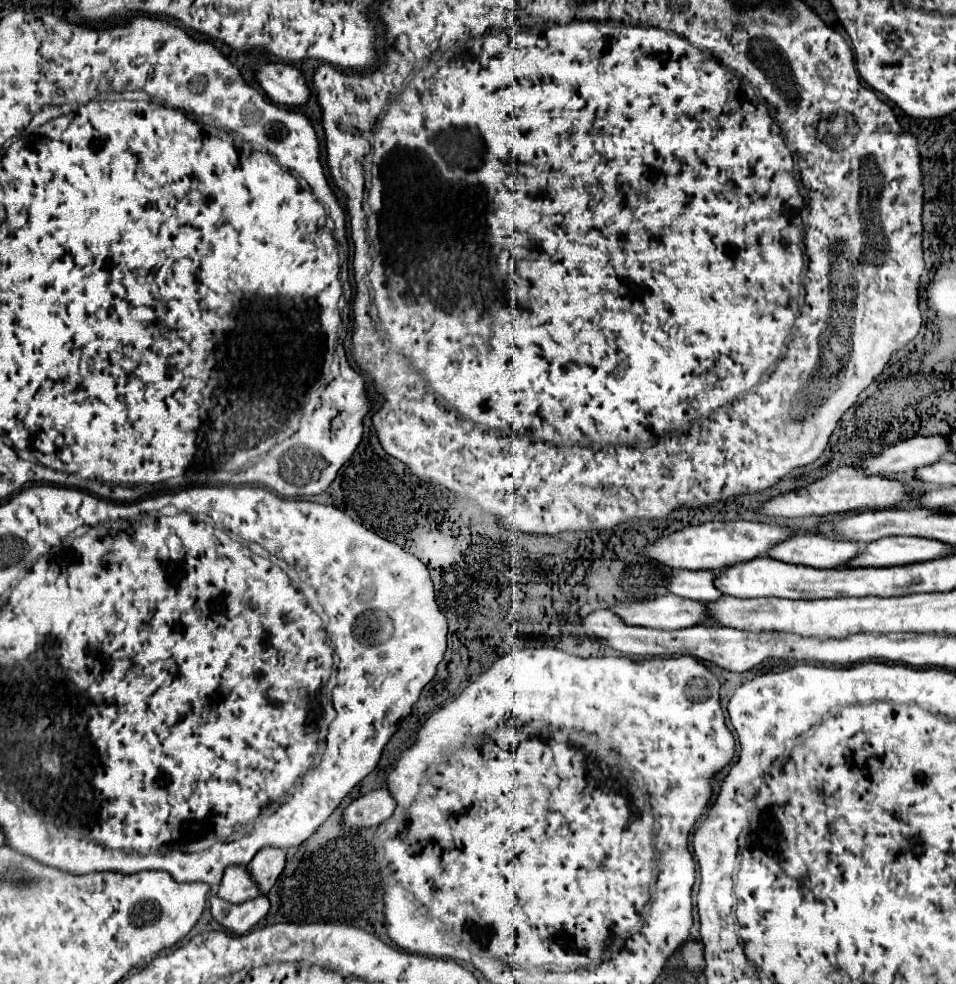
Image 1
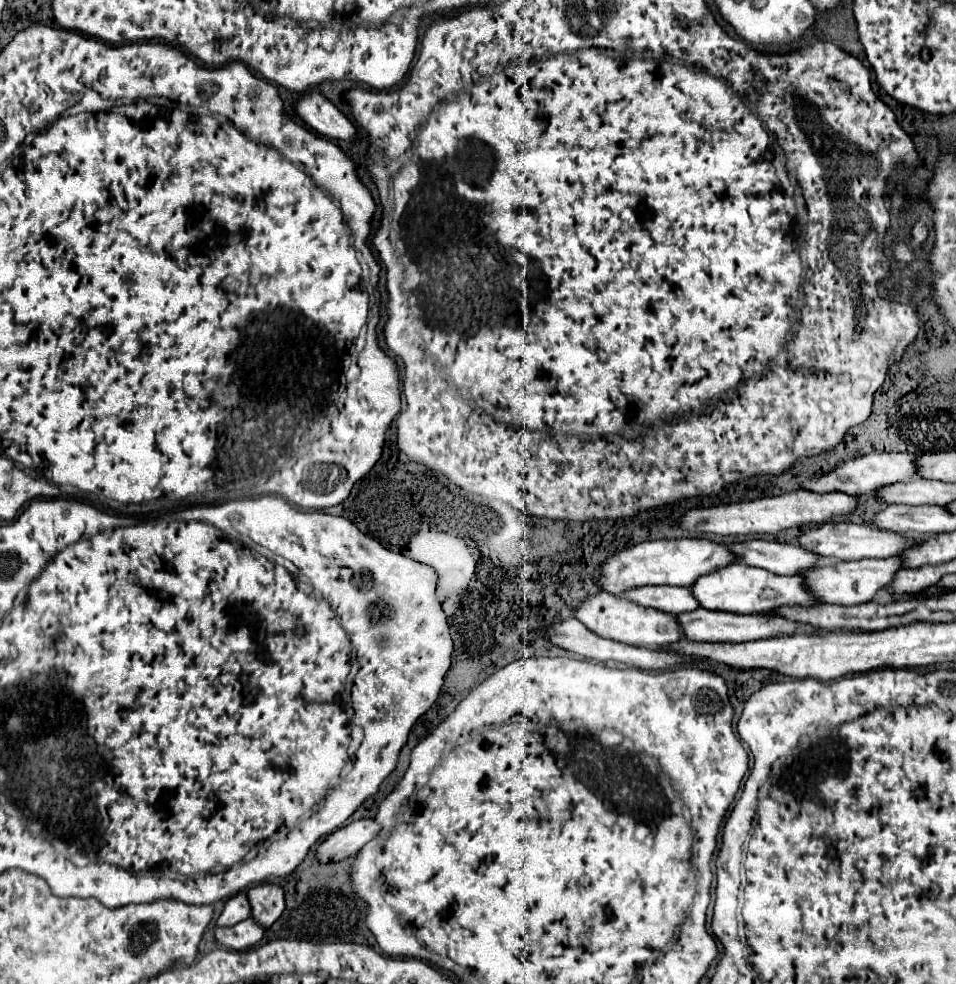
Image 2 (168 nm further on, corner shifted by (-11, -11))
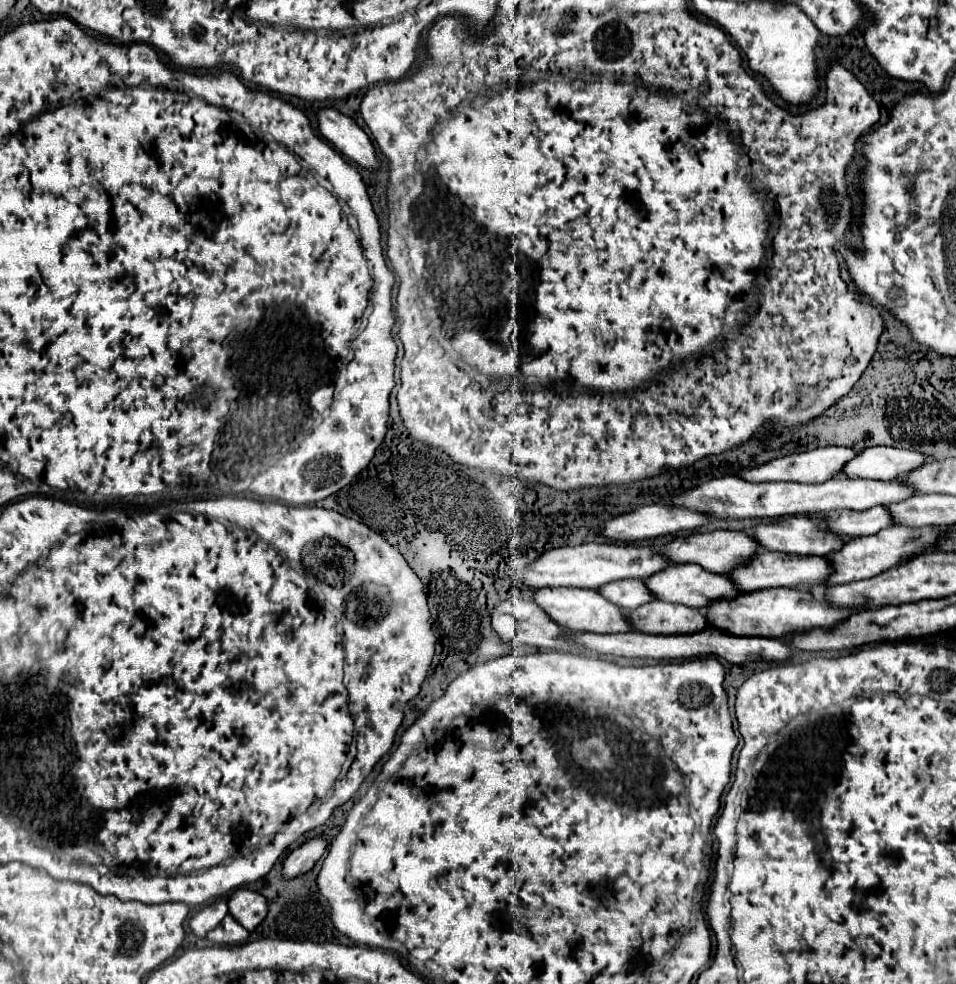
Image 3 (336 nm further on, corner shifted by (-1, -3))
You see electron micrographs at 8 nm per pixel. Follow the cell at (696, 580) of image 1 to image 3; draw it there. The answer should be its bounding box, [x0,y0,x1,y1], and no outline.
[597,580,653,610]

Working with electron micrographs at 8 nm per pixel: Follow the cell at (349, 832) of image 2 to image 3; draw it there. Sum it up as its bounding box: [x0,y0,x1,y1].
[283,838,327,878]

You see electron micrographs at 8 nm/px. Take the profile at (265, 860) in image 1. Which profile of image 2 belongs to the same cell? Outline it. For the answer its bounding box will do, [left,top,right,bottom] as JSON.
[247,884,285,928]

